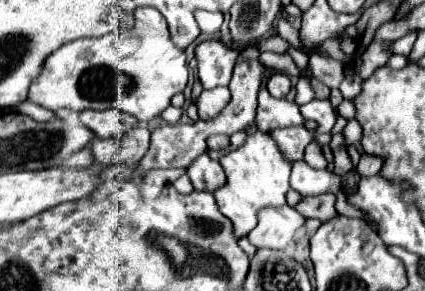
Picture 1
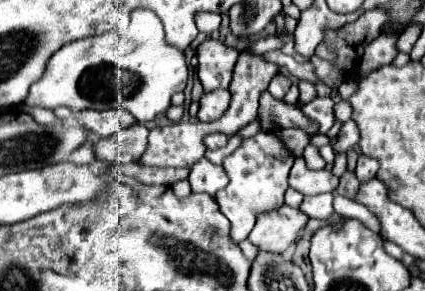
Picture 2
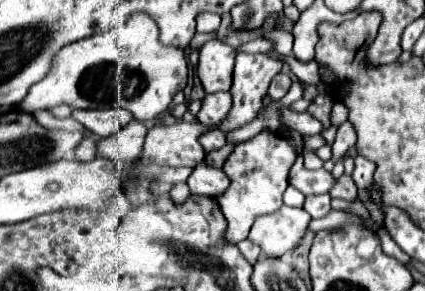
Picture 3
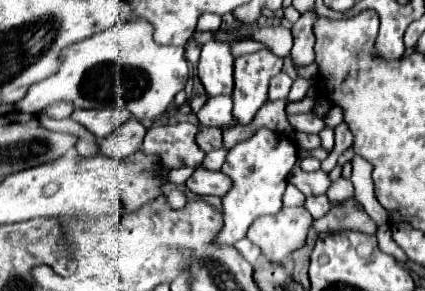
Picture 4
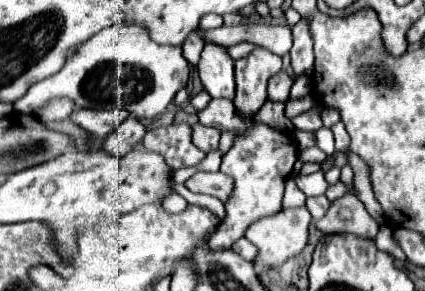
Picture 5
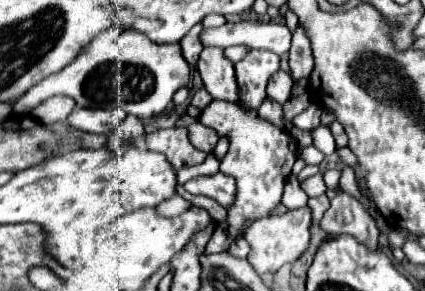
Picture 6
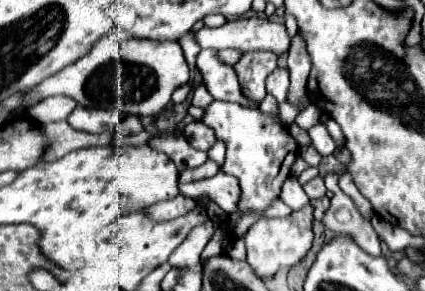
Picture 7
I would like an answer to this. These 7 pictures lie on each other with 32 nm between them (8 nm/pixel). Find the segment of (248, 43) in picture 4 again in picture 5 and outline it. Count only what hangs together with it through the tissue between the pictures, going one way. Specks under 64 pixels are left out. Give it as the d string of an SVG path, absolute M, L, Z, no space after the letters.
M234 44L232 48L228 48L228 54L230 54L234 60L238 60L238 58L244 58L246 54L250 54L252 50L256 50L254 44Z

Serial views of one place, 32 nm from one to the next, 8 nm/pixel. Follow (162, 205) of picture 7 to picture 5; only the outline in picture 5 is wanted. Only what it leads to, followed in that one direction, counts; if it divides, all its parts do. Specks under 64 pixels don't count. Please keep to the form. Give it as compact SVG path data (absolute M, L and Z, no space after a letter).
M172 192L170 196L164 198L164 208L168 212L182 212L186 208L186 200L178 192Z

